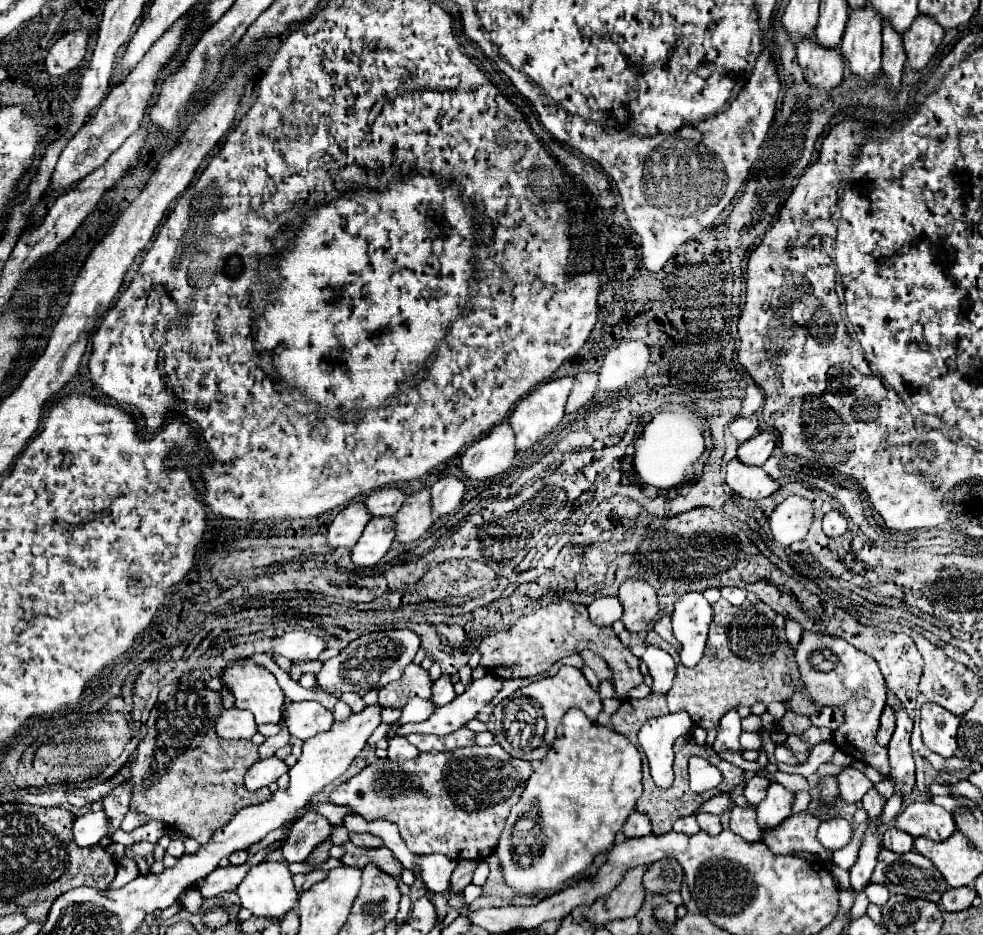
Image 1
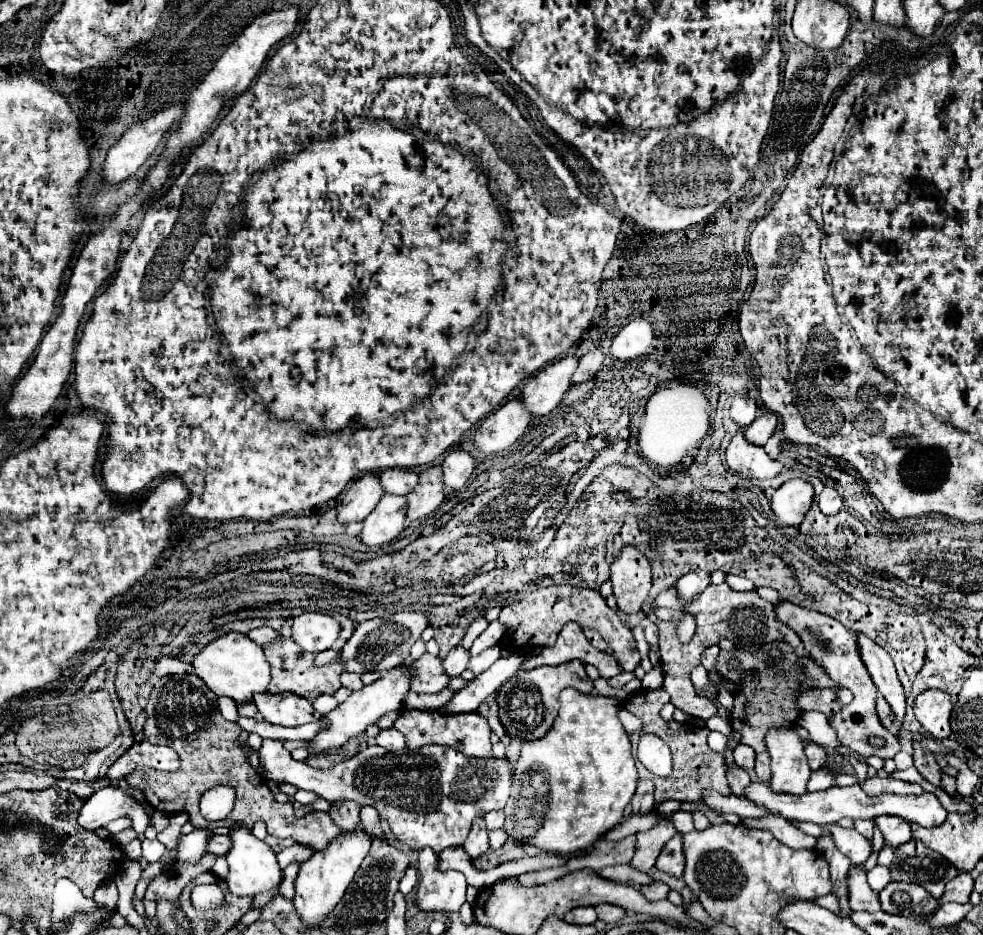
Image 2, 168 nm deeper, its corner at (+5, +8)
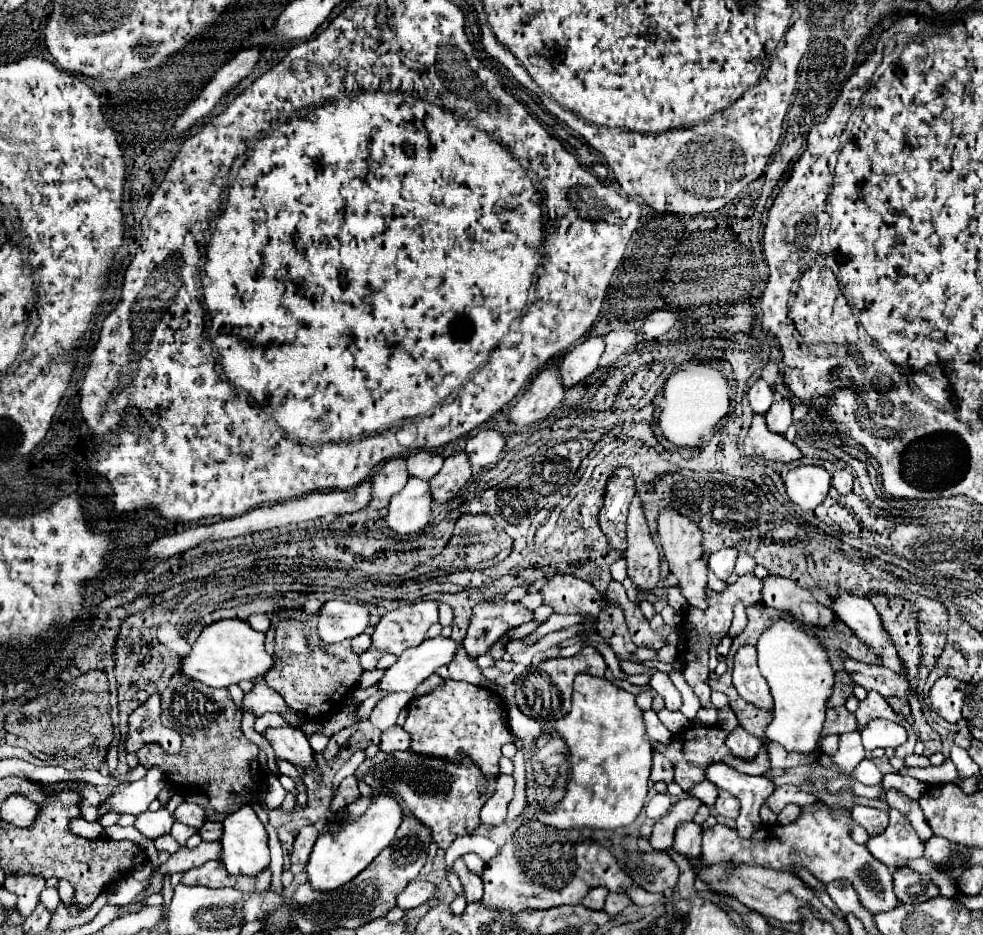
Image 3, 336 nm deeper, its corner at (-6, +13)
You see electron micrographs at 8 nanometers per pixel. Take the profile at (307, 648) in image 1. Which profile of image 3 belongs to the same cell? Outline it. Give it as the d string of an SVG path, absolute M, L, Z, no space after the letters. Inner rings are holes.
M331 600L317 614L317 632L321 642L337 644L359 636L369 624L369 612L361 604Z

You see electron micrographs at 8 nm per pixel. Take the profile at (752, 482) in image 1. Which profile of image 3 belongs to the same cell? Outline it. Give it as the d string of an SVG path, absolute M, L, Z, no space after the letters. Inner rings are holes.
M753 416L753 424L745 436L745 454L749 458L763 458L769 462L795 462L801 458L801 452L795 444L787 442L785 436L773 434L765 426L763 416Z

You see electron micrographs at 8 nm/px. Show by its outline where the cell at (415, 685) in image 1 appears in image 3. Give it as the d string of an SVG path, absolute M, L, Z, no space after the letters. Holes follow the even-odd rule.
M459 650L447 666L441 666L441 670L437 670L437 674L445 680L461 680L461 682L469 682L469 684L481 684L485 680L485 676L481 676L481 670L477 668L475 660L471 660L465 654L465 650Z

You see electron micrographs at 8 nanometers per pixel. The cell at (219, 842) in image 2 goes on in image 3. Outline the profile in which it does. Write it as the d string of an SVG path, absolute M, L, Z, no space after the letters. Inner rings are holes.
M207 822L205 828L201 828L201 838L203 840L211 840L211 842L219 842L221 840L221 834L223 834L223 824L221 822Z

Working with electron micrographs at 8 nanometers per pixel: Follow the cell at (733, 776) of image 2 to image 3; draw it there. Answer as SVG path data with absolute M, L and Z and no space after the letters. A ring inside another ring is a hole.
M737 728L735 732L731 732L727 736L727 748L731 750L733 756L745 760L745 762L751 762L757 754L759 754L759 746L763 744L759 738L751 738L751 734L747 734L745 730Z

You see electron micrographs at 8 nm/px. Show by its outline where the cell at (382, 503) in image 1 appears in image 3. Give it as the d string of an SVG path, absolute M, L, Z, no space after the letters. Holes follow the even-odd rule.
M419 450L407 458L409 476L415 476L421 480L431 480L441 470L441 464L443 464L443 456L437 452Z

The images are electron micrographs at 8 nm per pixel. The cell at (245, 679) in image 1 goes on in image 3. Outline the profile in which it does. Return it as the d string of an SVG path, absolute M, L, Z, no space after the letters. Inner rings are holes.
M219 620L201 630L187 658L181 660L181 672L213 688L227 688L241 680L263 678L273 668L273 658L265 650L265 634L257 632L245 620Z

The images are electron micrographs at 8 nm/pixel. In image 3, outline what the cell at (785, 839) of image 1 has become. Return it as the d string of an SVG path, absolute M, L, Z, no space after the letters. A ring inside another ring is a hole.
M707 780L701 782L701 784L697 784L697 786L691 790L691 796L701 798L701 802L707 804L707 806L713 806L713 802L717 800L717 794L719 794L719 788L713 786L713 782L707 782Z

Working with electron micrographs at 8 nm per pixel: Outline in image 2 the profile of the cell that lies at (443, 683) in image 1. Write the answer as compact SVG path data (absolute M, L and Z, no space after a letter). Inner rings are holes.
M456 645L456 647L448 653L448 657L444 659L444 671L446 671L450 677L458 677L458 675L466 669L468 661L470 661L470 651L464 649L462 645Z

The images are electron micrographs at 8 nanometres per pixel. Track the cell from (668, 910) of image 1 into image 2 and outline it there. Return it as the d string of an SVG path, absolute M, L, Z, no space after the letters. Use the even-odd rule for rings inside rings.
M652 881L648 885L642 885L640 887L640 893L648 899L648 901L658 901L658 899L666 899L668 895L668 885L662 883L662 881Z

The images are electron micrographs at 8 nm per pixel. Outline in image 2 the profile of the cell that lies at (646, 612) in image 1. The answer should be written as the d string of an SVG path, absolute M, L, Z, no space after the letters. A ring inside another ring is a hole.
M626 545L610 571L618 609L628 615L638 613L650 591L650 561L636 547Z

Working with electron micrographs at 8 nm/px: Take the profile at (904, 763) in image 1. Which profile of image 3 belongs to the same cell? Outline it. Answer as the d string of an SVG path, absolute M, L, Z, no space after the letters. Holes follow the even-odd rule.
M841 592L833 598L833 610L841 622L845 622L853 634L879 658L879 664L893 674L907 678L903 660L899 658L897 648L891 642L889 632L883 628L881 618L875 606L867 598L859 598L847 592Z

